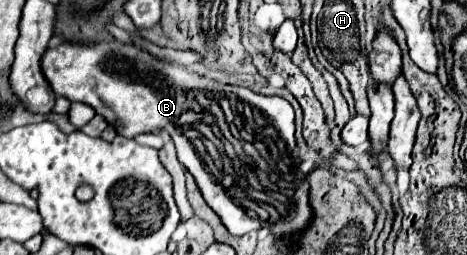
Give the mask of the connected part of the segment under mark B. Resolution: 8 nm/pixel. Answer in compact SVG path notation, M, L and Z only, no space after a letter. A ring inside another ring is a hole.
M112 41L112 43L96 43L96 45L80 45L80 43L60 43L58 47L54 49L48 49L44 53L44 59L42 59L42 71L44 71L44 77L48 79L48 83L52 85L54 93L58 97L66 97L70 101L80 101L80 103L88 103L90 107L94 107L94 111L102 117L106 117L106 121L110 125L116 127L116 131L128 139L132 139L134 135L138 133L146 133L146 131L160 131L160 129L166 129L176 145L176 151L178 151L178 159L180 163L194 175L200 191L204 193L204 199L206 203L220 215L222 223L226 225L226 229L232 233L232 235L246 235L254 229L260 229L260 227L270 227L272 233L276 233L278 237L286 235L286 233L300 233L304 231L304 227L308 225L310 217L312 217L312 211L308 207L308 181L304 177L304 173L300 171L298 167L298 161L296 161L296 141L294 141L294 109L292 105L282 99L282 97L264 97L264 95L258 95L254 93L252 89L246 89L246 87L234 87L234 85L224 85L224 83L218 83L218 81L212 81L212 79L204 79L196 73L190 73L186 71L184 67L178 67L178 65L168 65L168 63L162 63L158 61L156 57L152 57L150 53L146 53L144 49L136 47L136 45L122 45L118 41Z

